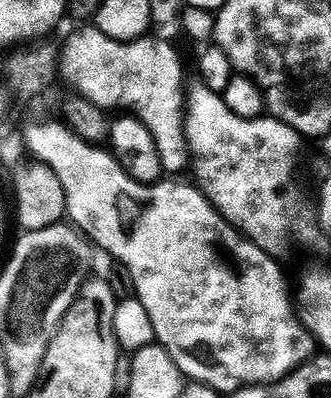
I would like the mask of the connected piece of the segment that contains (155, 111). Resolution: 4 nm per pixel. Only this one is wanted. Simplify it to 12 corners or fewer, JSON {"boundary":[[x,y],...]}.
{"boundary":[[80,26],[58,76],[105,110],[139,118],[165,173],[189,167],[186,79],[145,34]]}

